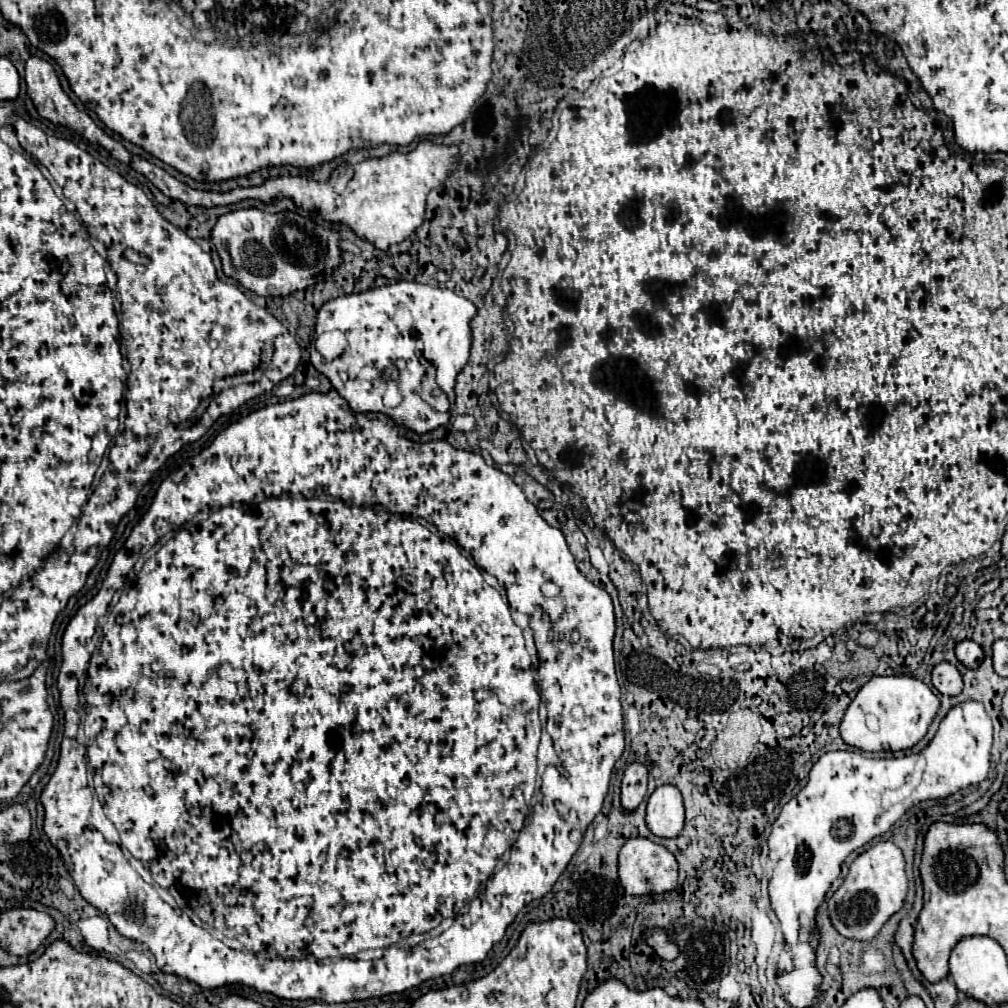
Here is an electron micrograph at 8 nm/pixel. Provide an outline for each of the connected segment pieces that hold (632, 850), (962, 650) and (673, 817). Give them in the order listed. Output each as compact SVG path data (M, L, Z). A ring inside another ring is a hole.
M628 839L620 851L620 883L628 895L662 895L676 889L678 863L674 855L650 839Z
M960 641L956 645L956 657L968 669L972 669L972 653L982 653L982 647L974 641Z
M674 785L658 787L646 807L646 825L656 837L678 837L684 827L682 795Z

